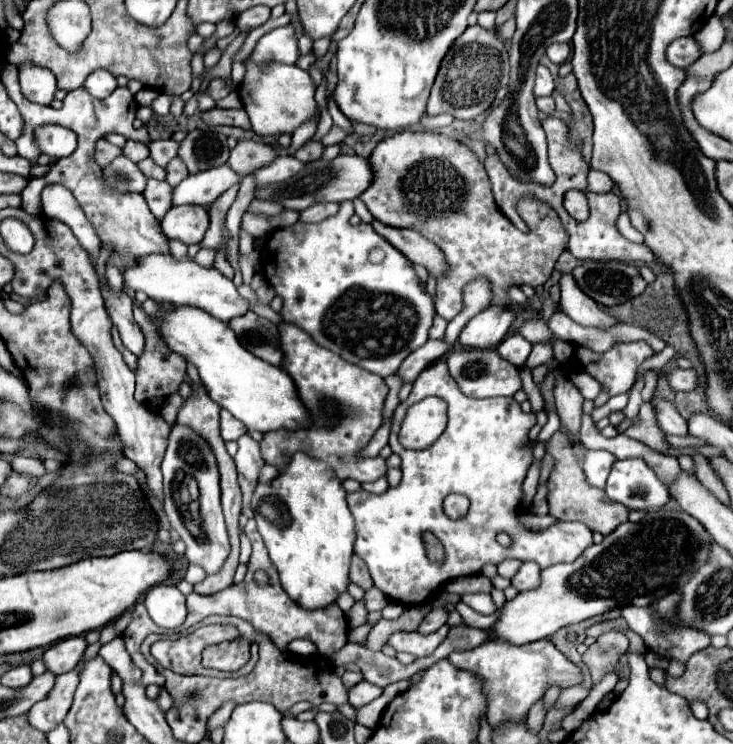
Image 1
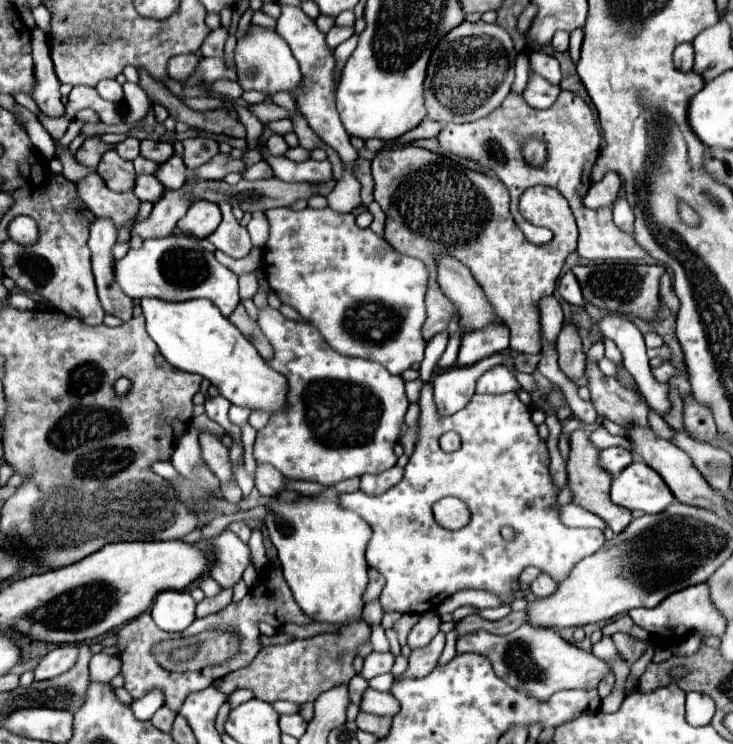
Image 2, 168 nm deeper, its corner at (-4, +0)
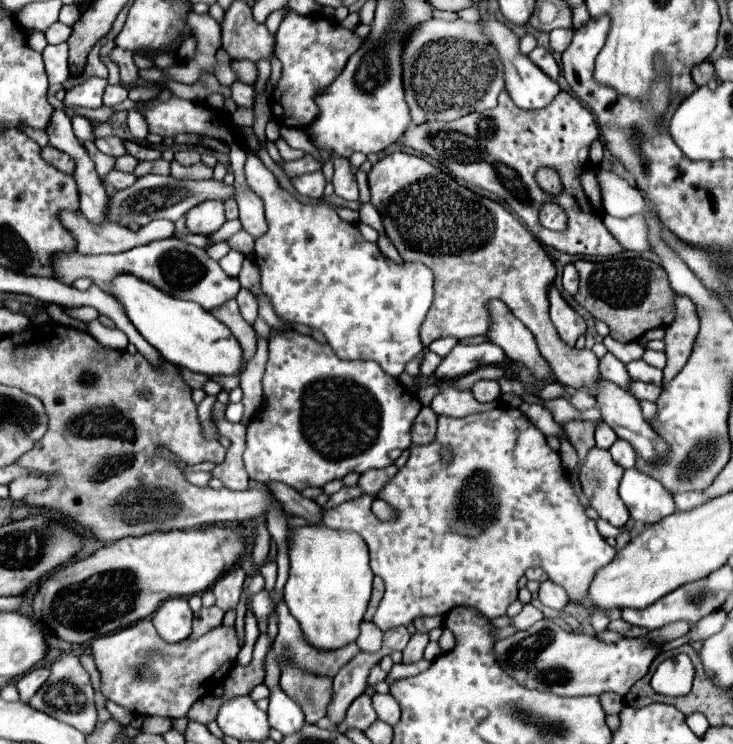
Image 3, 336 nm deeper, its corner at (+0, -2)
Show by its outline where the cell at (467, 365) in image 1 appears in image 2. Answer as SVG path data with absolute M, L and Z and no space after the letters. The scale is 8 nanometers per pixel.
M503 364L487 370L477 380L477 394L505 394L505 392L519 392L519 390L521 390L521 386L519 386L513 370Z

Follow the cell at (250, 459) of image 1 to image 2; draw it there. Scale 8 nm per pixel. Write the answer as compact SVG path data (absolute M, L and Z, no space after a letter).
M259 464L255 468L255 488L263 494L263 496L273 496L277 492L281 492L285 478L269 464Z

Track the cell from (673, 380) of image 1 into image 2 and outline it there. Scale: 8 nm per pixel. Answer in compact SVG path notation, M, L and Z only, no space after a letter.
M661 364L659 368L653 368L653 376L659 380L659 382L669 382L673 376L677 374L677 368L673 364Z

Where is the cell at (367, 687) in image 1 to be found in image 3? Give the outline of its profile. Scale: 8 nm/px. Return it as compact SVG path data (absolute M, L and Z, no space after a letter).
M377 694L373 696L373 706L379 714L379 720L395 726L401 720L401 706L391 694Z

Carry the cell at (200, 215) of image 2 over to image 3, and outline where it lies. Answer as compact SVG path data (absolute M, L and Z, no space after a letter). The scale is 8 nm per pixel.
M207 200L201 206L187 212L187 228L193 234L211 236L225 224L225 212L221 200Z

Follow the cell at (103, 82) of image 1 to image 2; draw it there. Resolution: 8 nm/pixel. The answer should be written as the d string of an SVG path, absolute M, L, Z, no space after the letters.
M101 80L95 88L97 88L99 96L105 100L113 100L113 102L123 100L123 88L117 80Z

